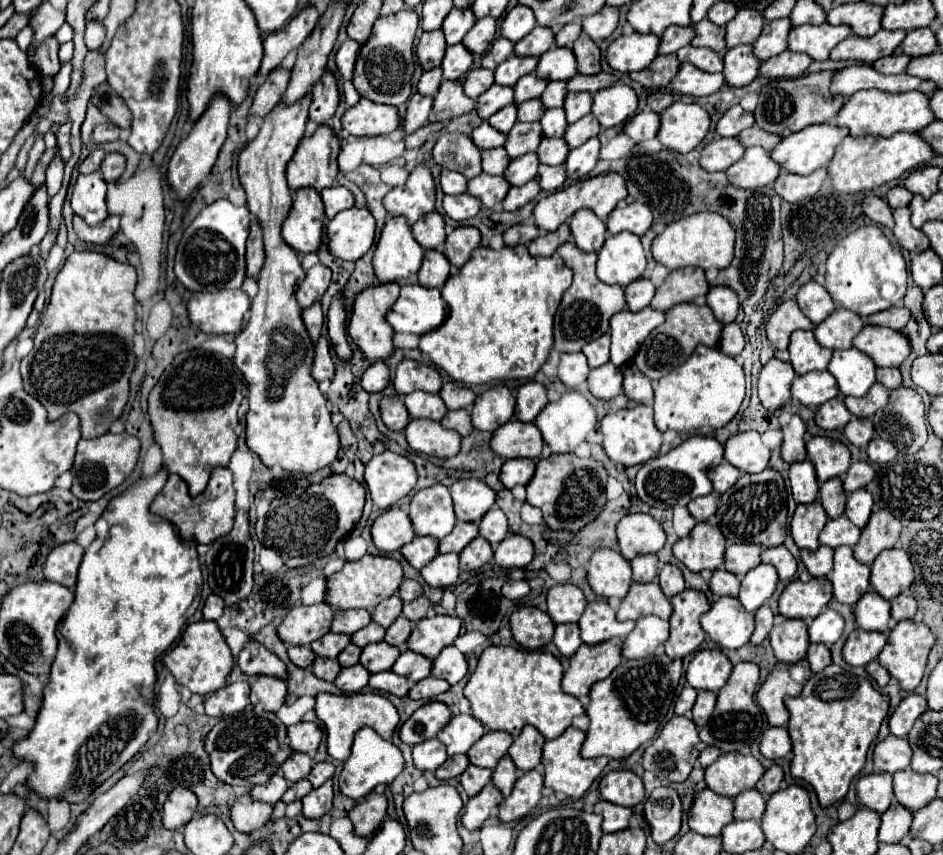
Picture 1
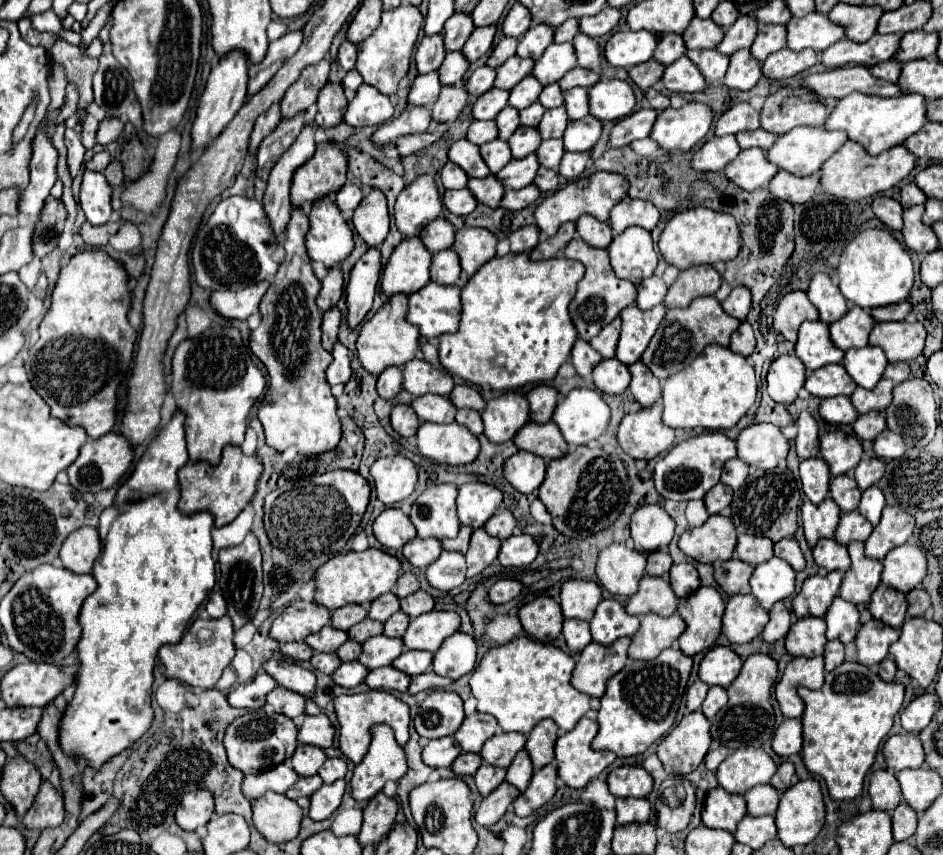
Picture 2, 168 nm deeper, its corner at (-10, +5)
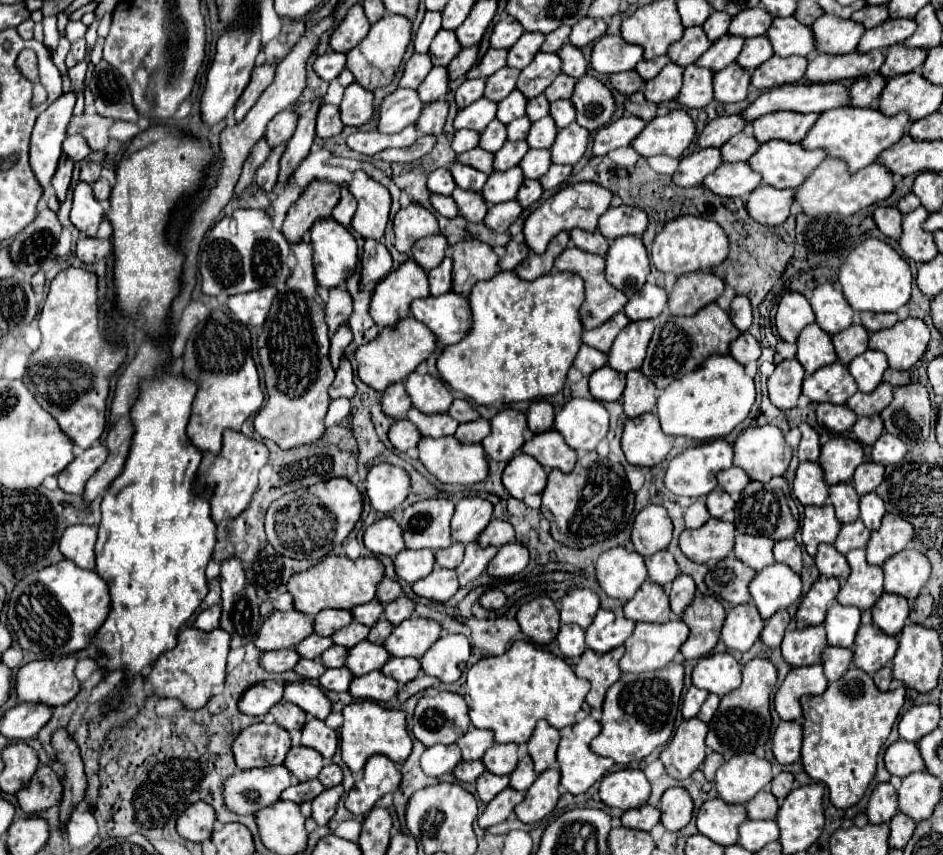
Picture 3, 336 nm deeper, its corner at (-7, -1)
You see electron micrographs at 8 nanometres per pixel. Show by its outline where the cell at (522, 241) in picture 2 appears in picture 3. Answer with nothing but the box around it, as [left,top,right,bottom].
[500,240,530,270]

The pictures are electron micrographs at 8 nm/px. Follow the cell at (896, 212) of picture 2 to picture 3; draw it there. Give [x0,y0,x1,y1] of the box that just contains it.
[874,206,902,240]

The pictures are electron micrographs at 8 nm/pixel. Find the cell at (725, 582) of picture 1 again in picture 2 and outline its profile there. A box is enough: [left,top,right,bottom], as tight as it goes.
[715,558,753,594]

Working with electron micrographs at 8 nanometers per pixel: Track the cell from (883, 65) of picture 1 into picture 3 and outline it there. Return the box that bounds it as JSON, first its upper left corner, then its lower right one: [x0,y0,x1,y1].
[848,74,884,108]

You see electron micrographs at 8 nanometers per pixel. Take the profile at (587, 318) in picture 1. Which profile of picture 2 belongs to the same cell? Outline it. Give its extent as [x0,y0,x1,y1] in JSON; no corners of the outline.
[565,238,637,342]

